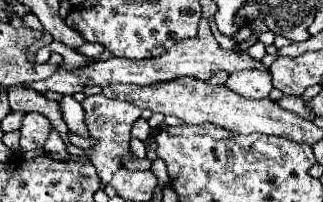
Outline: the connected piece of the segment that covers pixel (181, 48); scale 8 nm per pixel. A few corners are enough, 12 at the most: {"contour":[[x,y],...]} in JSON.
{"contour":[[202,17],[198,35],[154,59],[116,59],[28,83],[74,95],[86,85],[152,85],[218,71],[270,71],[222,49]]}

